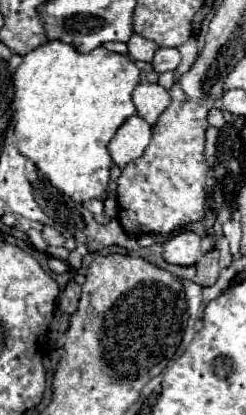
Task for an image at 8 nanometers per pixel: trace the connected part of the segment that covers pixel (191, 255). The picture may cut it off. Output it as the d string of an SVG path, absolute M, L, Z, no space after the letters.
M182 230L164 242L164 254L162 256L170 264L192 266L204 256L200 242L202 242L202 238L196 232Z

